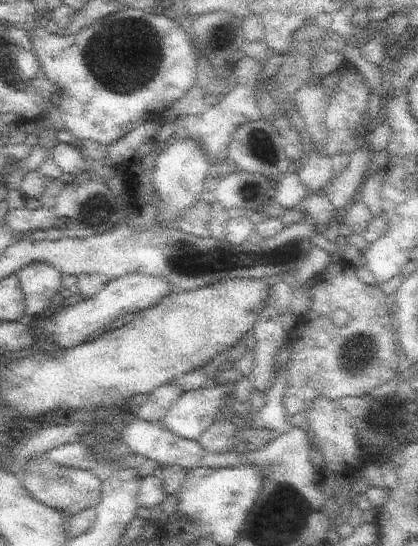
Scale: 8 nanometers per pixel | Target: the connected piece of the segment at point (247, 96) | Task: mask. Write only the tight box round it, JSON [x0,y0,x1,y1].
[137,56,265,204]

